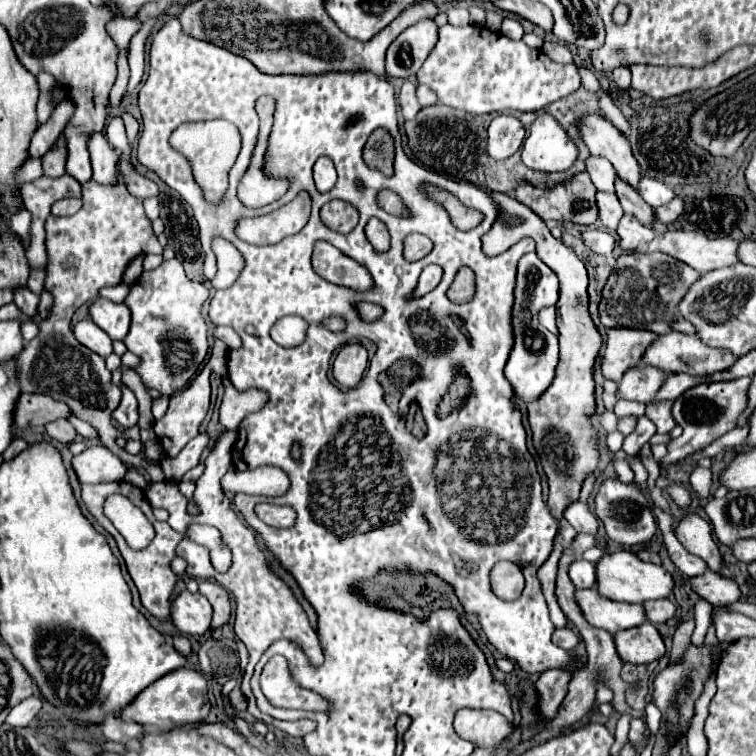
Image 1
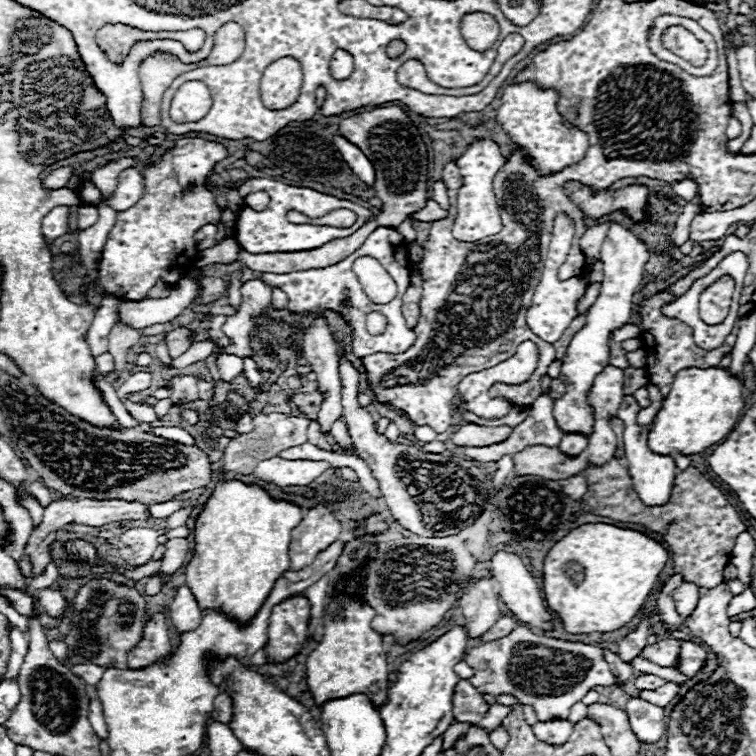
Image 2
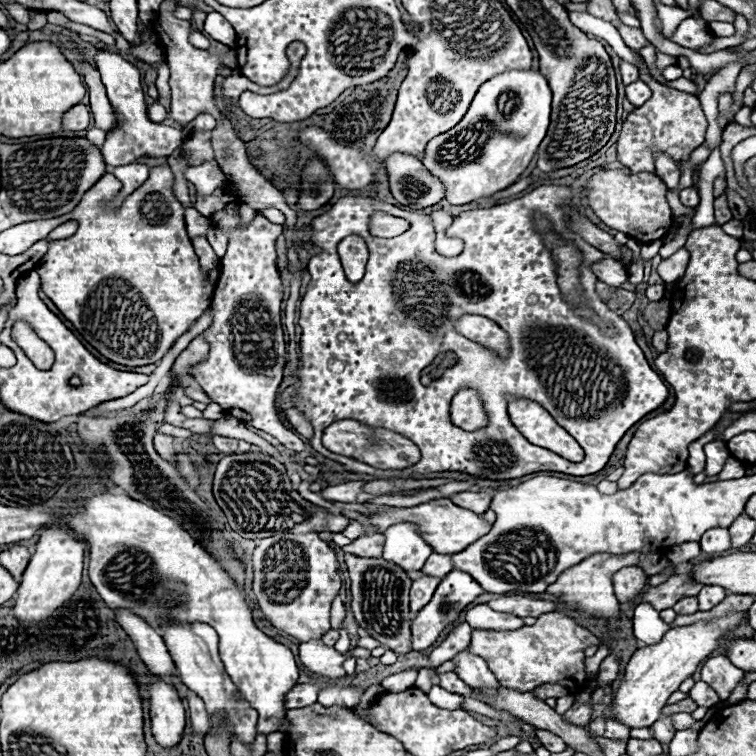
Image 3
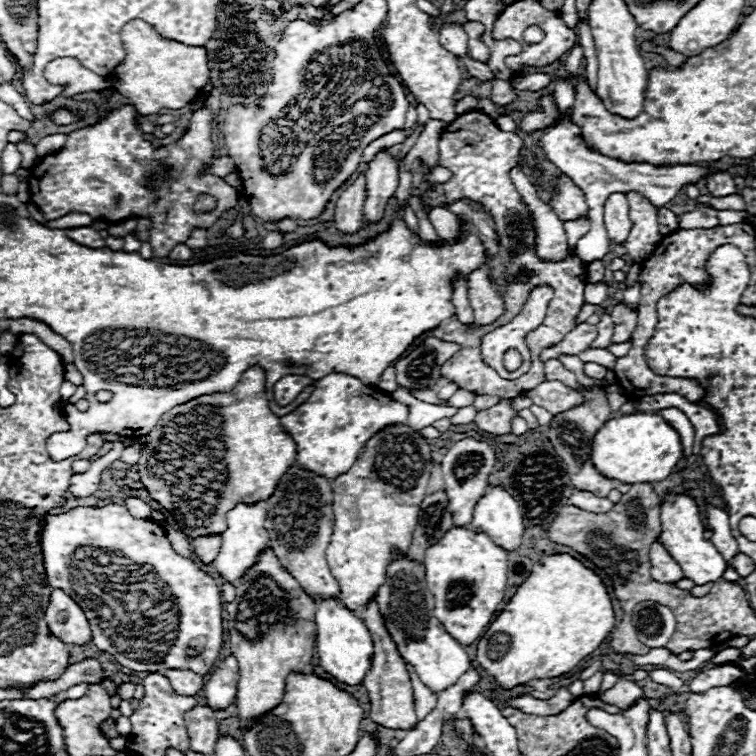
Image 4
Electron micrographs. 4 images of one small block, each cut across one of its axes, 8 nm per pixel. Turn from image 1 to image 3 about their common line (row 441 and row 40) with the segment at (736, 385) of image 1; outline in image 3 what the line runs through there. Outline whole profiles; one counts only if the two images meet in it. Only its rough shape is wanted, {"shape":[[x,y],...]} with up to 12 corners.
{"shape":[[702,16],[682,20],[670,40],[700,50],[714,42]]}

